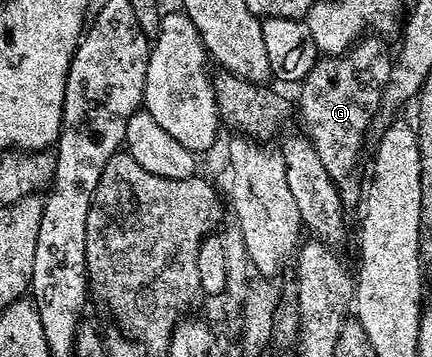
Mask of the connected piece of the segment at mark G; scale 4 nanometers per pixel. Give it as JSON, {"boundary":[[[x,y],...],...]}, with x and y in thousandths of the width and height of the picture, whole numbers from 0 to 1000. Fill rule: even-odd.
{"boundary":[[[845,98],[815,126],[801,148],[778,154],[752,154],[727,176],[720,199],[694,230],[697,263],[683,277],[683,317],[697,325],[694,359],[713,384],[748,468],[757,473],[757,490],[780,518],[780,538],[789,543],[792,566],[815,580],[829,571],[831,529],[826,541],[826,507],[817,493],[826,485],[826,459],[836,451],[836,426],[845,417],[845,381],[854,373],[854,347],[863,325],[887,303],[884,263],[900,232],[900,213],[907,204],[912,174],[905,168],[905,148],[891,140],[873,98]]]}

